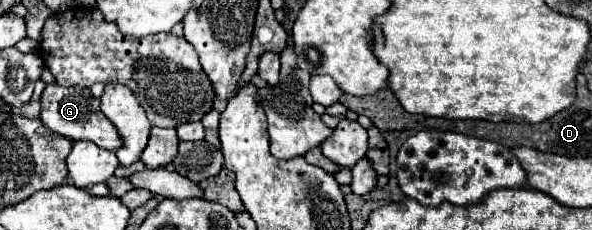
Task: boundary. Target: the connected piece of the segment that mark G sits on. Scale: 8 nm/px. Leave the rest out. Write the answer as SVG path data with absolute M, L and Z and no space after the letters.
M55 82L47 84L41 94L41 120L51 132L61 134L69 140L87 140L111 152L123 146L123 140L119 140L119 132L115 132L115 126L103 116L99 108L99 98L95 98L89 88L63 88Z

